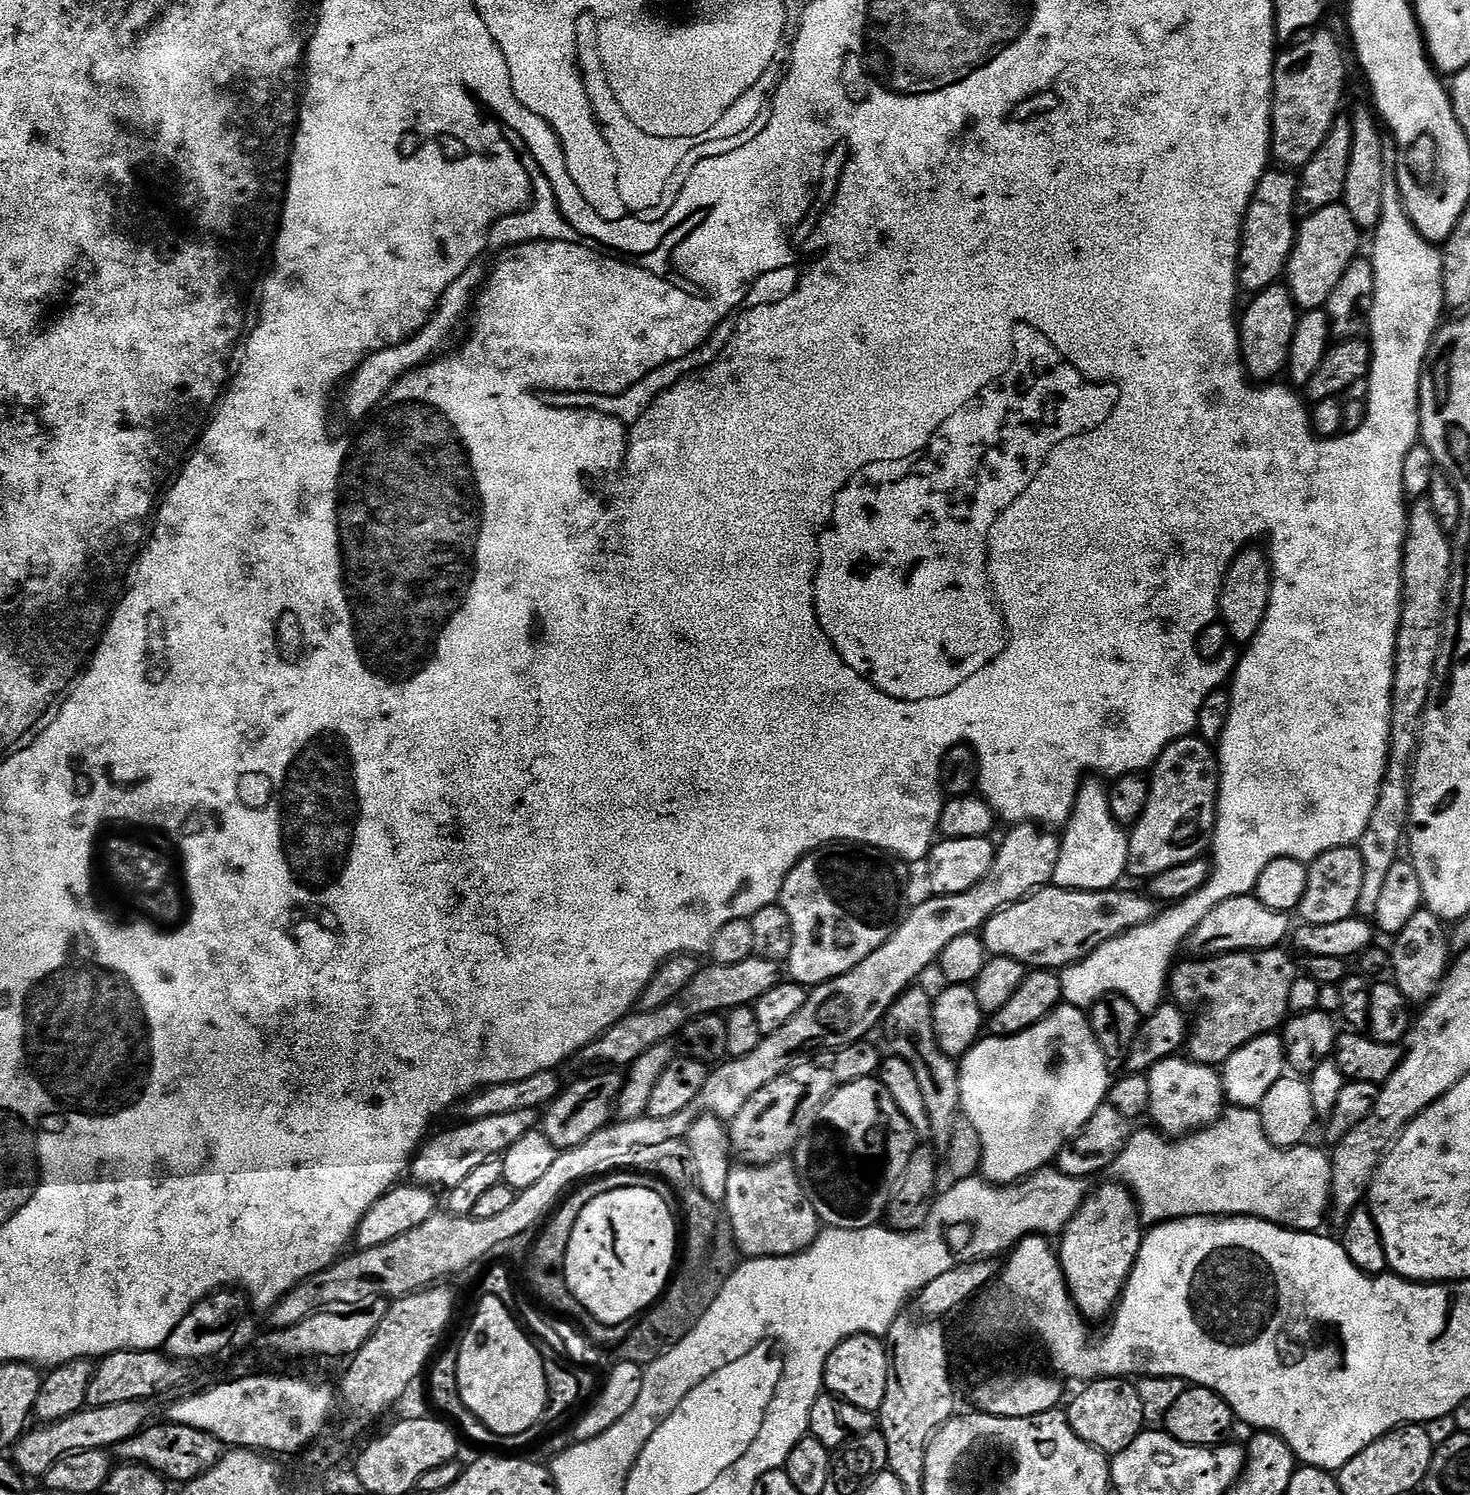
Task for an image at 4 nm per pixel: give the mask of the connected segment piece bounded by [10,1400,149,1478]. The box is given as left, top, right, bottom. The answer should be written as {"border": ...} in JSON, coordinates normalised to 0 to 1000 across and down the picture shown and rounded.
{"border":[[[97,936],[80,938],[78,940],[69,940],[69,942],[58,940],[45,948],[36,950],[29,954],[24,954],[27,955],[23,956],[22,958],[17,957],[7,969],[7,976],[17,988],[29,989],[34,983],[34,981],[39,978],[39,975],[56,970],[67,970],[67,969],[76,970],[86,962],[96,958],[99,954],[100,950],[98,949],[101,947],[101,942],[101,940]]]}

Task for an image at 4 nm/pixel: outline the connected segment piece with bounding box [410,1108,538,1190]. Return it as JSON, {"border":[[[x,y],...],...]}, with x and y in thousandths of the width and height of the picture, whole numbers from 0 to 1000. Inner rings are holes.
{"border":[[[363,741],[347,742],[346,745],[335,745],[333,748],[313,751],[311,755],[305,755],[303,757],[298,758],[297,761],[295,759],[293,761],[289,762],[288,765],[284,768],[283,773],[279,777],[280,789],[282,791],[295,796],[304,796],[312,793],[312,791],[314,791],[314,788],[317,788],[317,785],[320,785],[320,783],[328,780],[328,777],[331,776],[342,774],[343,771],[347,769],[347,767],[350,767],[350,764],[352,764],[352,761],[355,761],[359,757],[363,757],[365,752],[366,744]]]}

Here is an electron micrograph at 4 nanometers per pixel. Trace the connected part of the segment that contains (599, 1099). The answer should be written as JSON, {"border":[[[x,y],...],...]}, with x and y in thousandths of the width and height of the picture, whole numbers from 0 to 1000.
{"border":[[[411,716],[409,720],[400,720],[393,725],[383,728],[381,732],[372,739],[369,744],[369,757],[379,769],[396,767],[399,761],[407,759],[407,756],[414,754],[418,746],[419,734],[422,732],[422,718]]]}

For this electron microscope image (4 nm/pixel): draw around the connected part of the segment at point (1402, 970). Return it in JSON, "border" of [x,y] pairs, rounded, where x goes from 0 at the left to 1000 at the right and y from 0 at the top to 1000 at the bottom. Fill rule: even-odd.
{"border":[[[967,609],[962,611],[959,617],[956,617],[956,622],[950,625],[948,631],[950,632],[946,634],[946,650],[950,652],[948,658],[959,670],[964,673],[968,672],[977,666],[978,659],[986,647],[986,626],[983,616],[975,610]]]}

